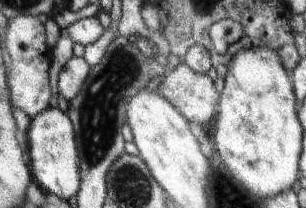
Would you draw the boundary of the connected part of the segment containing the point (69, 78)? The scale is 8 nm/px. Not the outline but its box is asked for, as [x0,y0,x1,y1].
[59,55,92,103]

